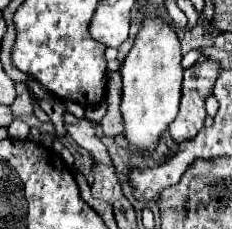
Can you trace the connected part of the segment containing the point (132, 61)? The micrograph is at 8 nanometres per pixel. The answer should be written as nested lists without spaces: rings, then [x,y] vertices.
[[[147,16],[135,36],[135,44],[123,60],[123,102],[121,114],[125,118],[127,140],[143,150],[155,148],[161,134],[167,130],[169,122],[177,116],[181,98],[181,44],[175,28],[167,24],[161,16]]]

